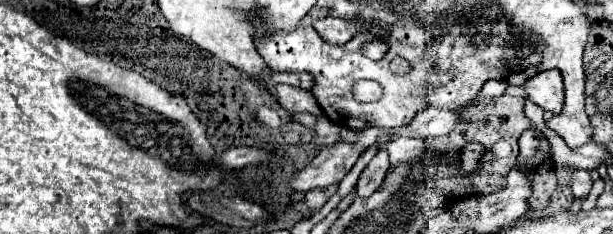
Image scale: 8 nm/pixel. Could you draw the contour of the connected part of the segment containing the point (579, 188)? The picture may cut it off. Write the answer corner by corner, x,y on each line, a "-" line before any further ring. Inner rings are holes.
576,171
572,177
572,193
574,199
584,199
592,189
592,179
588,171

